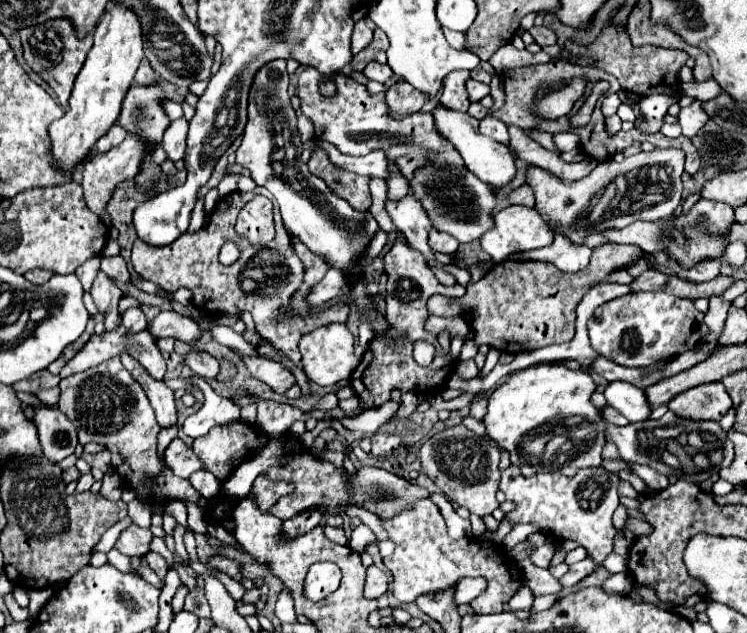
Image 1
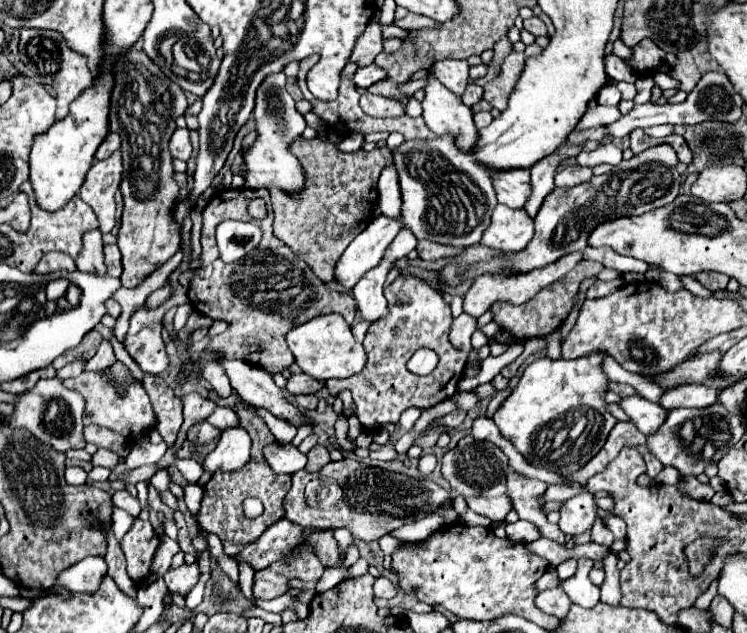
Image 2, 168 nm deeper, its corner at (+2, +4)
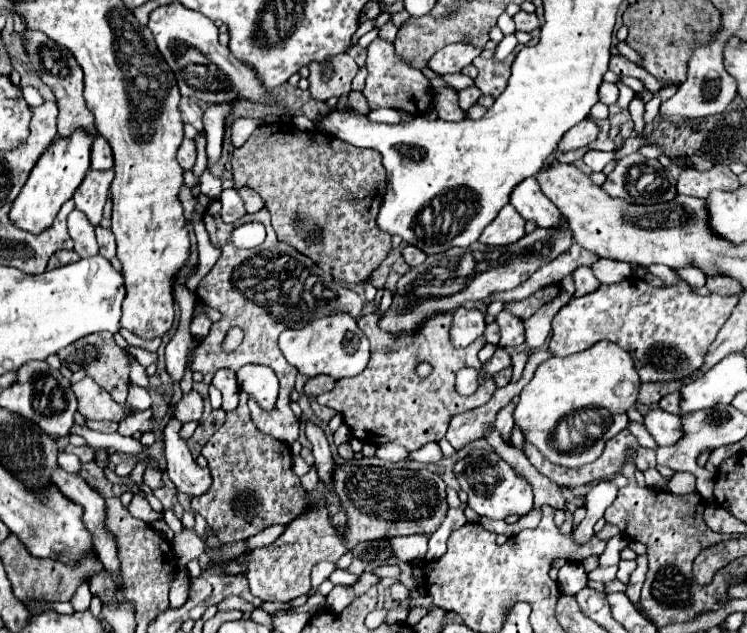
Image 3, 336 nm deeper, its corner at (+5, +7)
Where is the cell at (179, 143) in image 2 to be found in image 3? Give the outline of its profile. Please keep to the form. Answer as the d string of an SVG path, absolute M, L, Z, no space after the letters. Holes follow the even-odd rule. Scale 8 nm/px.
M183 140L181 148L179 148L179 164L183 170L193 170L195 166L195 158L197 158L197 148L193 140Z

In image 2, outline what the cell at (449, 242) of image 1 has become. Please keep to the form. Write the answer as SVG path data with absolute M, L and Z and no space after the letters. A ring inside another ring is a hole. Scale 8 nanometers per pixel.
M422 239L422 241L418 241L416 249L418 249L422 259L436 261L436 259L442 259L442 257L454 257L454 255L458 255L466 248L453 247L452 245L438 245L434 241Z

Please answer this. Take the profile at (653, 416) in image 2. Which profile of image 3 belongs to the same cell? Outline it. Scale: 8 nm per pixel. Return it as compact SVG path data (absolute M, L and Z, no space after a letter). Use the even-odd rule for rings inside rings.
M649 410L649 414L645 414L645 428L659 446L673 446L673 442L683 436L681 418L665 410Z

